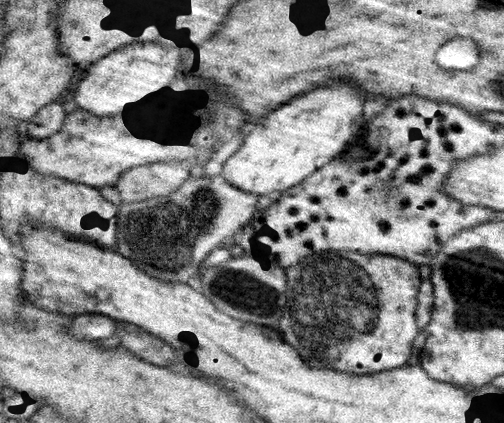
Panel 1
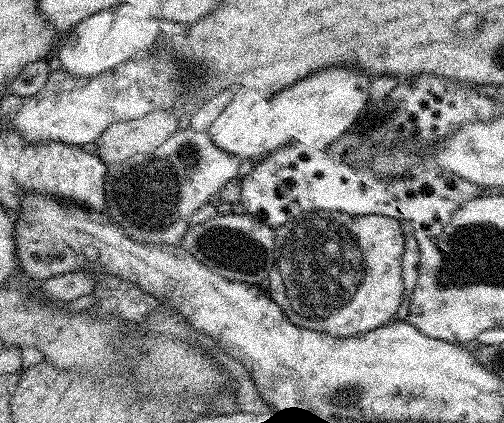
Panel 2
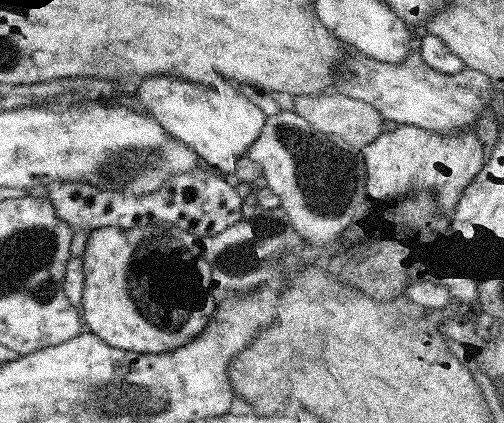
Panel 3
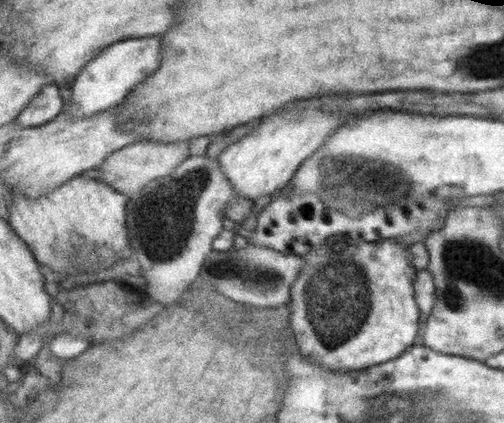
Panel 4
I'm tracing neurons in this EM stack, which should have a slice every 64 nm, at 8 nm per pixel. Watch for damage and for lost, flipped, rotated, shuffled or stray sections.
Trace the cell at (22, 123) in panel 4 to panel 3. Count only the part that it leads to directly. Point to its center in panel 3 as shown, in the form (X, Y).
(435, 53)

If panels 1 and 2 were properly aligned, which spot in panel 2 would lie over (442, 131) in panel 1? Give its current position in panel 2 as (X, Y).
(453, 103)

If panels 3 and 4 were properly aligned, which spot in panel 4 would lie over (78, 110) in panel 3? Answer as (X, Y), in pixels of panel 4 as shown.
(413, 121)

